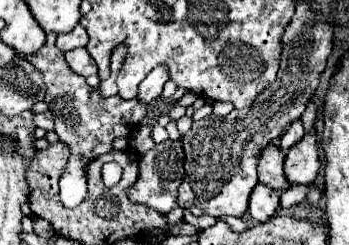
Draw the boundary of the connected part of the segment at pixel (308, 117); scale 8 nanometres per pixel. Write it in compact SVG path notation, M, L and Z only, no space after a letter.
M314 99L310 101L310 105L306 107L306 111L302 113L302 125L304 125L304 129L306 131L310 131L312 129L312 125L314 125L314 119L316 119L316 109L318 109L318 105L314 103Z

